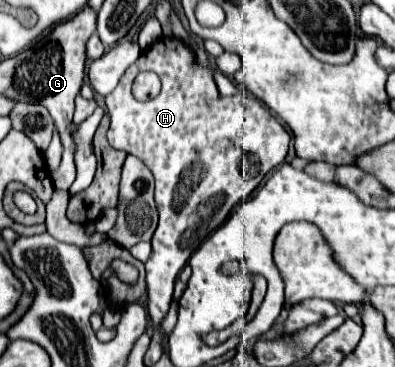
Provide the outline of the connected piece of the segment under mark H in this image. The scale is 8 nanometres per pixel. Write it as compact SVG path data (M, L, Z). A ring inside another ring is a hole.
M160 36L150 48L142 52L142 56L124 72L118 88L106 96L106 108L110 114L110 128L106 134L110 146L140 158L156 180L156 206L160 212L160 222L152 238L152 256L146 262L146 310L150 326L156 330L168 314L176 276L186 266L192 252L196 252L198 246L220 224L224 224L238 202L252 194L272 168L284 162L290 146L290 134L250 92L240 90L234 96L222 96L216 88L212 68L202 66L192 48L176 36ZM144 70L158 72L162 80L160 94L148 102L136 100L130 92L136 74Z

